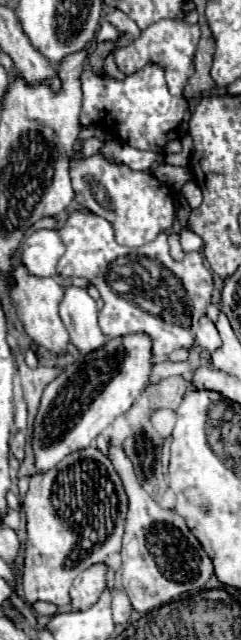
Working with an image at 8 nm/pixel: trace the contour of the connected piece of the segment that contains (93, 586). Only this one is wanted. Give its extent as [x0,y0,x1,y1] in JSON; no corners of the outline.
[69,565,107,611]

